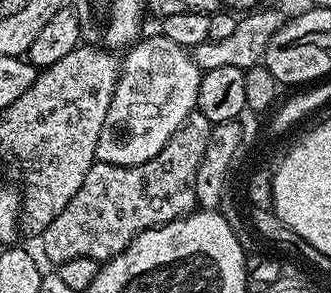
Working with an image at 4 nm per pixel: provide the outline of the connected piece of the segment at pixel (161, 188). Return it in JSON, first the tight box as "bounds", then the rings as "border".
{"bounds":[44,109,213,264],"border":[[[195,109],[170,136],[166,148],[146,164],[115,166],[96,161],[86,172],[82,188],[74,192],[74,200],[44,229],[45,256],[53,264],[74,260],[74,256],[90,256],[103,264],[124,251],[142,231],[192,213],[197,209],[194,180],[198,180],[198,164],[202,164],[206,144],[210,144],[213,125]]]}

